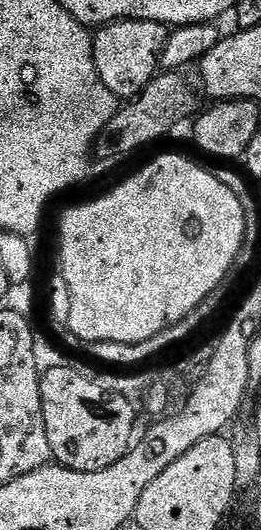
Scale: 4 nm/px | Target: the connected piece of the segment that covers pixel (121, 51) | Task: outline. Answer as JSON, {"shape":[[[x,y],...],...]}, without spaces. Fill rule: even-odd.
{"shape":[[[113,21],[111,25],[101,26],[92,40],[96,71],[104,87],[120,99],[133,99],[143,93],[159,72],[167,36],[167,26],[159,21]]]}

